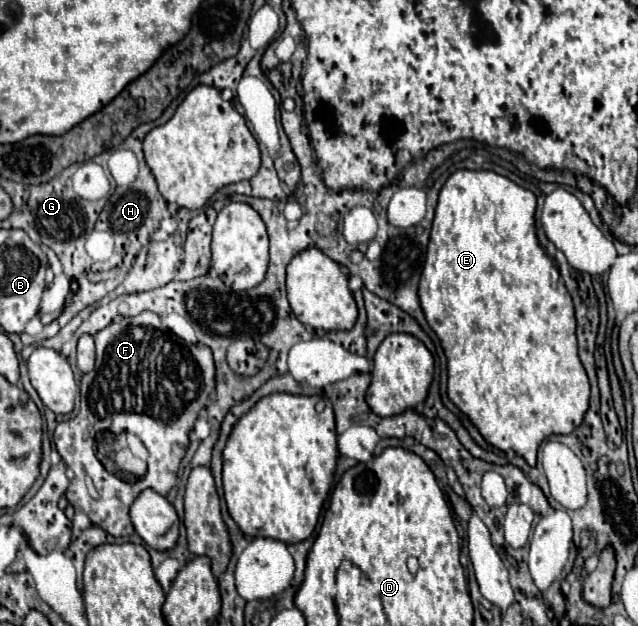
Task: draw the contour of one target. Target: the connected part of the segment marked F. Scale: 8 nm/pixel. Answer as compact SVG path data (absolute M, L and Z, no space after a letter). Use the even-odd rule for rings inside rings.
M140 312L134 318L124 318L118 322L112 322L108 328L100 330L94 336L96 342L96 366L92 372L84 374L80 380L80 414L72 420L64 420L56 426L54 432L54 444L58 448L58 454L66 462L66 466L74 472L72 484L66 492L66 498L70 504L74 504L76 510L84 512L90 522L102 530L106 530L112 536L130 536L134 534L134 526L130 522L128 510L134 498L146 490L152 488L160 496L166 496L168 490L176 484L180 462L188 448L188 434L200 414L200 406L204 408L208 402L210 392L214 390L214 364L212 364L212 352L210 348L198 344L188 346L178 336L174 336L168 328L162 326L160 316L154 312ZM96 432L136 432L140 440L144 440L144 446L148 448L148 472L136 480L126 482L118 476L112 476L100 460L96 460L96 452L92 452L92 440L96 440Z

